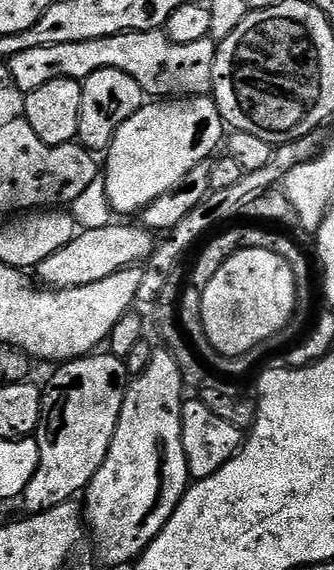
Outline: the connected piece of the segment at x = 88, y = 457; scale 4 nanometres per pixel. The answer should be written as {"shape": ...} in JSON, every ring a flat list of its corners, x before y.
{"shape":[[96,351,87,357,63,362,57,369,60,370,49,379,48,386,45,384,42,389,44,402,40,412,40,427,34,434,40,448,38,471,34,471,34,479,30,479,22,498,22,504,28,508,25,510,29,514,50,511,50,507,58,507,58,503,73,500,87,490,110,451,110,443,114,439,122,411,124,392,130,384,125,358,116,357,110,351]]}

